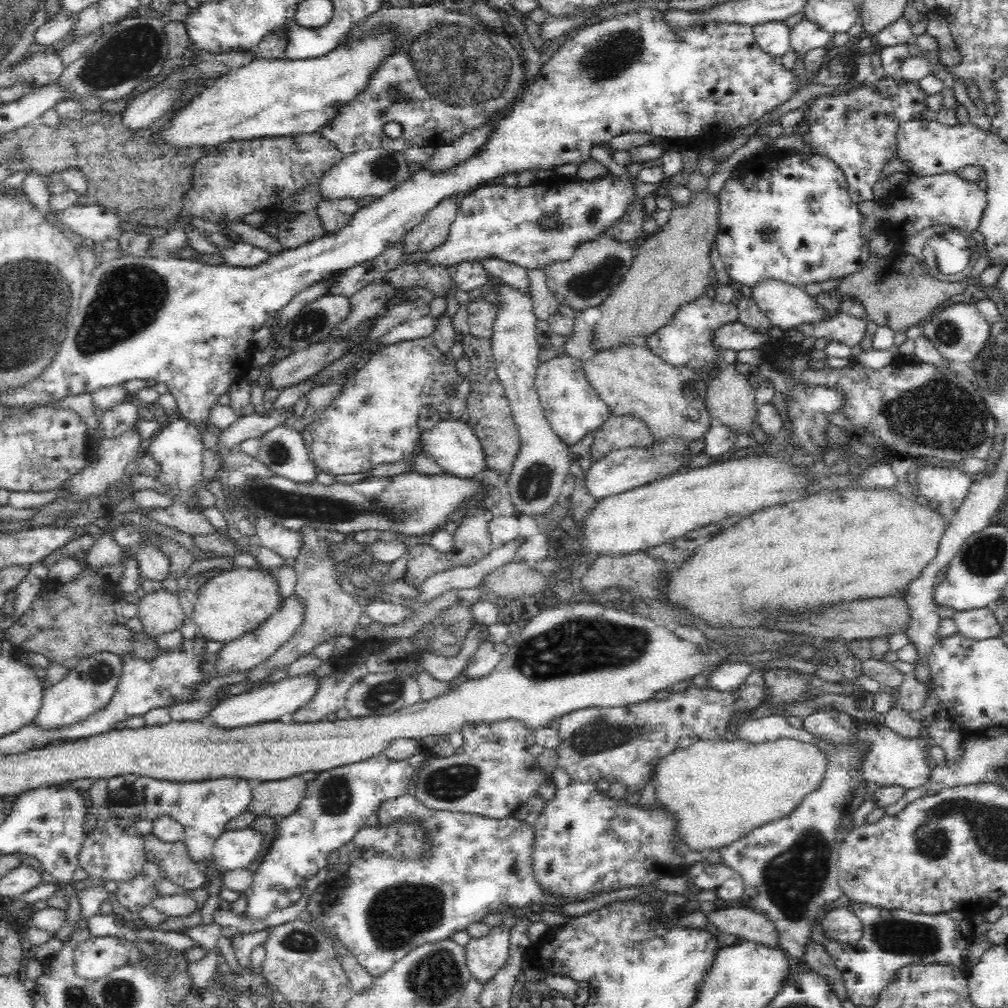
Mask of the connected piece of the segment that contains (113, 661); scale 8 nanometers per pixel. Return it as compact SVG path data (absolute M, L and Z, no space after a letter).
M106 651L82 659L61 682L45 687L40 710L32 723L44 730L61 729L88 718L110 702L117 689L122 668L122 659Z

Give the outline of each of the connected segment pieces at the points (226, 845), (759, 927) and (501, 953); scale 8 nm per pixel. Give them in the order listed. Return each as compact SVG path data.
M246 827L220 833L213 847L213 860L222 871L249 866L262 848L262 833Z
M716 908L708 913L708 923L716 926L721 933L734 934L759 945L779 947L778 932L774 924L751 908Z
M504 924L490 927L490 932L482 938L470 939L465 946L466 962L473 978L485 985L490 979L493 979L502 968L505 967L509 957L510 937L513 932L506 928Z

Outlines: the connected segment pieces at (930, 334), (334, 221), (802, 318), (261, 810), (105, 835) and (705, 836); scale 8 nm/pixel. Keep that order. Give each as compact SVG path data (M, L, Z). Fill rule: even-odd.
M949 303L942 312L933 314L932 320L924 326L922 336L952 364L959 362L970 364L985 349L986 342L989 341L990 330L991 326L982 319L975 304Z
M338 199L335 201L320 201L315 213L322 222L324 234L330 234L345 227L359 209L354 199Z
M767 279L755 284L753 289L754 302L768 316L770 323L783 331L802 324L820 324L829 319L816 305L815 298L799 286Z
M297 776L253 783L253 798L247 811L255 817L288 817L305 798L306 788L307 782Z
M110 818L98 827L94 834L88 835L79 851L78 865L87 876L99 882L128 882L142 872L147 863L143 835L135 826L135 822L126 818Z
M729 736L726 739L702 738L684 749L678 748L672 754L661 758L661 761L655 766L653 784L656 801L661 802L670 814L674 816L677 823L676 834L682 837L682 842L692 852L705 853L708 851L721 850L724 846L729 846L732 842L737 842L740 837L746 836L755 827L760 827L768 822L790 815L814 790L818 789L819 784L824 779L826 772L826 757L816 744L798 742L797 739L779 738L775 741L765 743L749 743L745 739L738 739Z

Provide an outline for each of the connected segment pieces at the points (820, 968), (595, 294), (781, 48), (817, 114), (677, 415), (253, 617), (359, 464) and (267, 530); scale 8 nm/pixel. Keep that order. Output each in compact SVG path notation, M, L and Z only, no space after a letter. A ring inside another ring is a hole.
M809 939L806 942L803 962L806 964L806 969L817 972L827 978L830 988L841 999L841 1002L846 1000L847 988L844 984L844 979L842 979L840 971L835 967L832 957L822 945Z
M603 232L586 243L580 244L570 259L549 263L542 268L551 293L558 303L571 306L574 311L584 311L600 307L618 286L621 278L628 272L635 257L635 245L630 241L618 241Z
M786 21L765 22L752 27L755 41L772 56L781 57L791 49L790 33Z
M900 75L885 77L882 80L870 79L858 83L858 86L850 86L846 90L816 95L800 107L805 108L805 114L794 128L794 134L802 139L802 148L799 152L821 155L837 163L846 177L846 190L849 191L849 197L855 203L872 201L876 197L873 191L874 183L884 177L882 172L884 164L892 158L899 157L897 141L899 126L911 120L922 119L924 111L928 108L929 96L930 94L926 93L918 82L906 80Z
M624 344L616 348L604 348L592 356L590 362L584 362L588 383L598 393L598 396L609 406L612 415L635 415L649 427L654 443L660 440L678 439L692 444L696 440L703 440L709 428L714 424L706 406L706 388L701 376L688 368L671 366L644 346L639 344Z
M235 566L230 571L222 570L200 589L190 620L204 638L224 644L266 622L277 610L278 594L278 583L261 568Z
M431 338L388 345L374 349L368 356L368 364L352 372L352 376L344 382L342 394L318 416L318 420L312 421L312 426L308 426L312 431L311 458L324 474L356 474L410 457L420 442L422 432L417 425L419 409L426 404L433 405L441 418L461 418L467 414L466 400L471 388L469 378L458 375L455 358L442 355Z
M256 516L255 541L259 546L276 551L285 561L291 563L300 552L300 535L298 531L284 528L281 524Z

